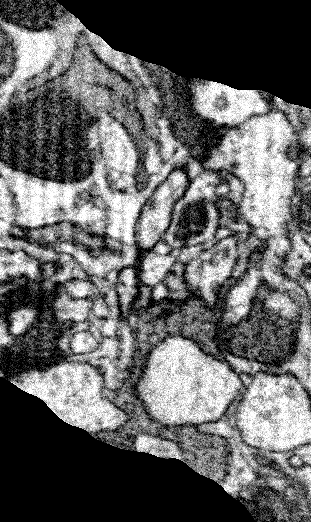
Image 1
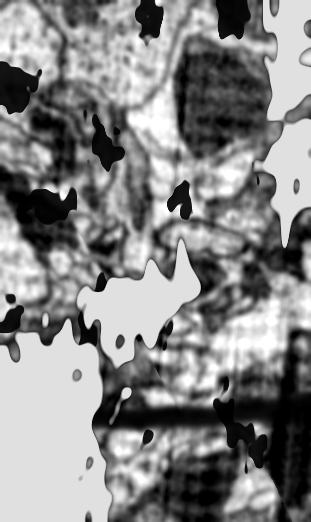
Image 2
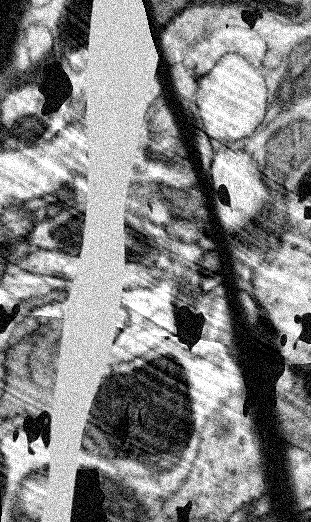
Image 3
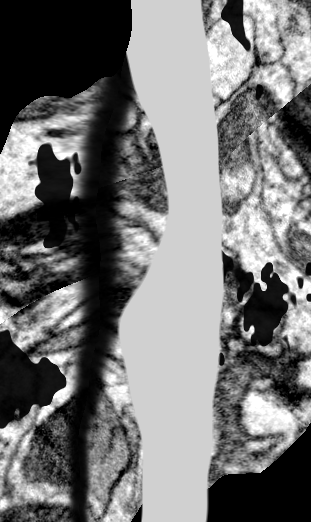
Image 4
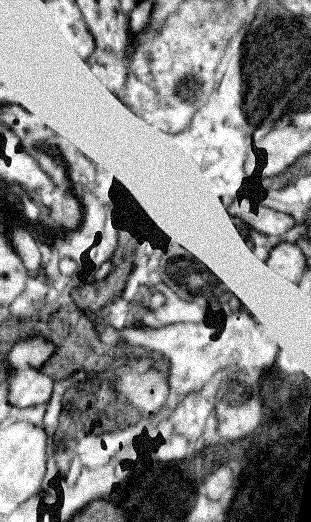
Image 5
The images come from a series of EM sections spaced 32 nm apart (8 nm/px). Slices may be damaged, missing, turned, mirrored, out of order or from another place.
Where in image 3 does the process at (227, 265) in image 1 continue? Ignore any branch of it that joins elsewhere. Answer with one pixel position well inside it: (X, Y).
(158, 211)

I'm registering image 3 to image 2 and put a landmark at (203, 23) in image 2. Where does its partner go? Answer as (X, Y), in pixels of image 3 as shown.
(156, 482)

